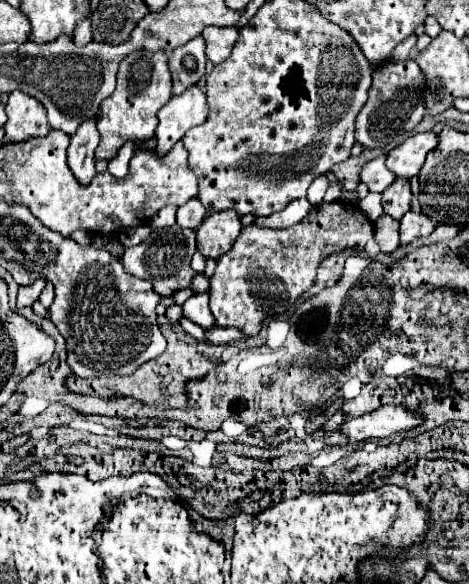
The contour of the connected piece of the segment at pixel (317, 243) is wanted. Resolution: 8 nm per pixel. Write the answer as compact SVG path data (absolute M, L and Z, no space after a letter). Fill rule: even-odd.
M320 203L310 217L288 229L256 227L254 223L248 225L240 233L238 243L216 263L216 273L210 285L210 311L216 319L216 325L236 327L246 335L258 335L264 319L286 315L288 309L294 307L294 303L300 299L300 295L316 283L316 269L326 257L342 253L346 249L362 253L372 235L374 223L360 211L360 207L350 207L344 203Z

